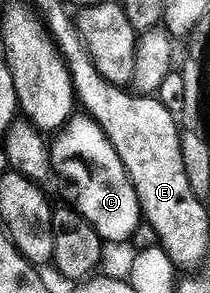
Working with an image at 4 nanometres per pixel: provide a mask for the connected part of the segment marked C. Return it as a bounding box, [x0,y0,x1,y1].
[51,114,142,244]

